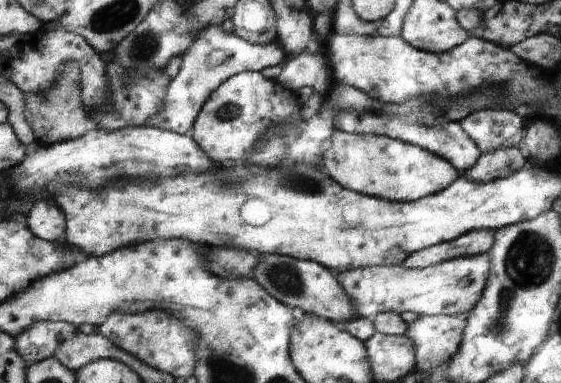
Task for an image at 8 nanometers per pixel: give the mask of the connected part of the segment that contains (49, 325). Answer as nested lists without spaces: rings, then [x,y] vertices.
[[[37,321],[20,337],[16,337],[17,350],[27,363],[31,365],[37,364],[38,362],[54,358],[56,352],[63,346],[63,343],[72,339],[78,332],[78,327],[70,322]]]

